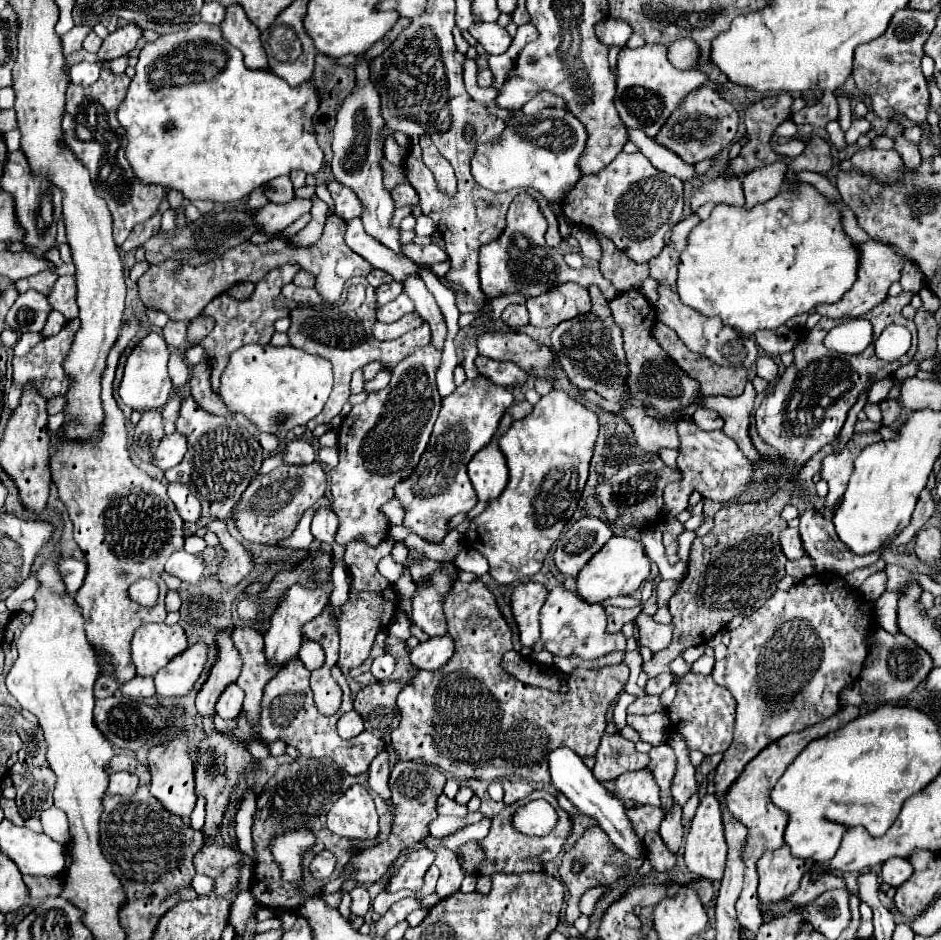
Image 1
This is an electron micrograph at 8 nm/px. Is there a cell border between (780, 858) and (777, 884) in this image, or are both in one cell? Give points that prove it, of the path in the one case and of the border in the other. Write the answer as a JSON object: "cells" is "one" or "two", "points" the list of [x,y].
{"cells":"one","points":[[772,871]]}

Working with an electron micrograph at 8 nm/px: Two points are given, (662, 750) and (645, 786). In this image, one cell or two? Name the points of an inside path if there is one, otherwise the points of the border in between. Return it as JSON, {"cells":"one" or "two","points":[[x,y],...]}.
{"cells":"two","points":[[647,767],[650,769],[650,772],[653,773],[654,780],[657,781],[658,788],[661,788],[661,806]]}

